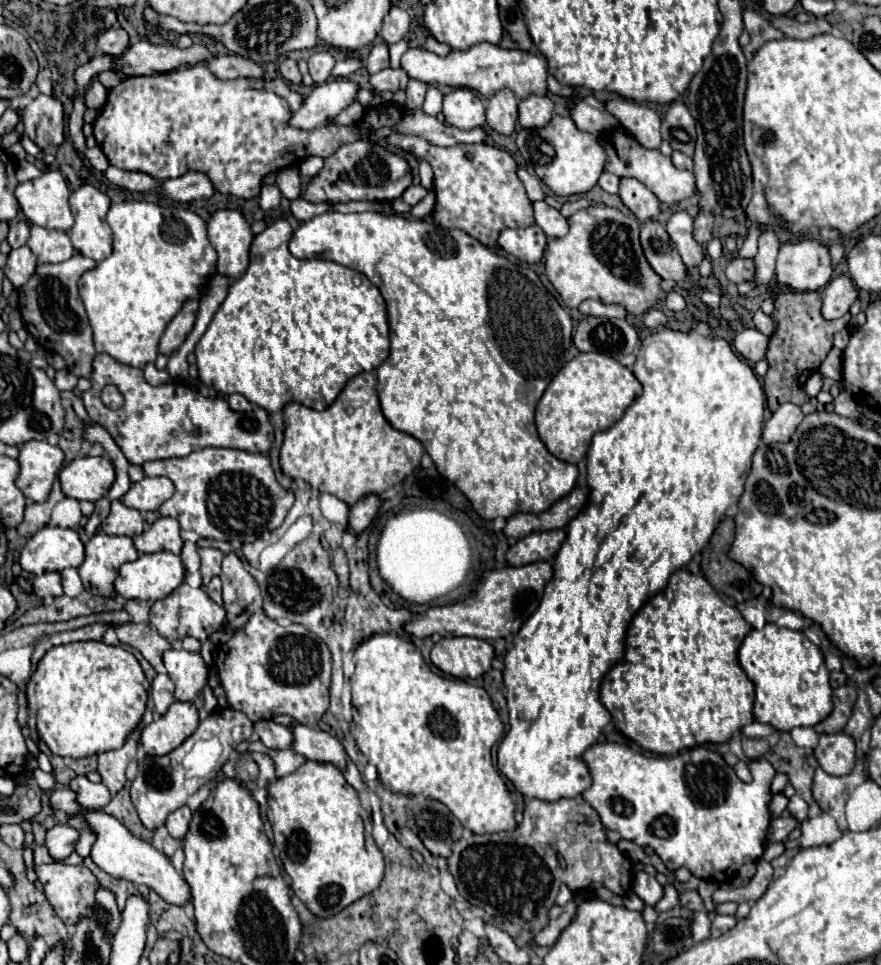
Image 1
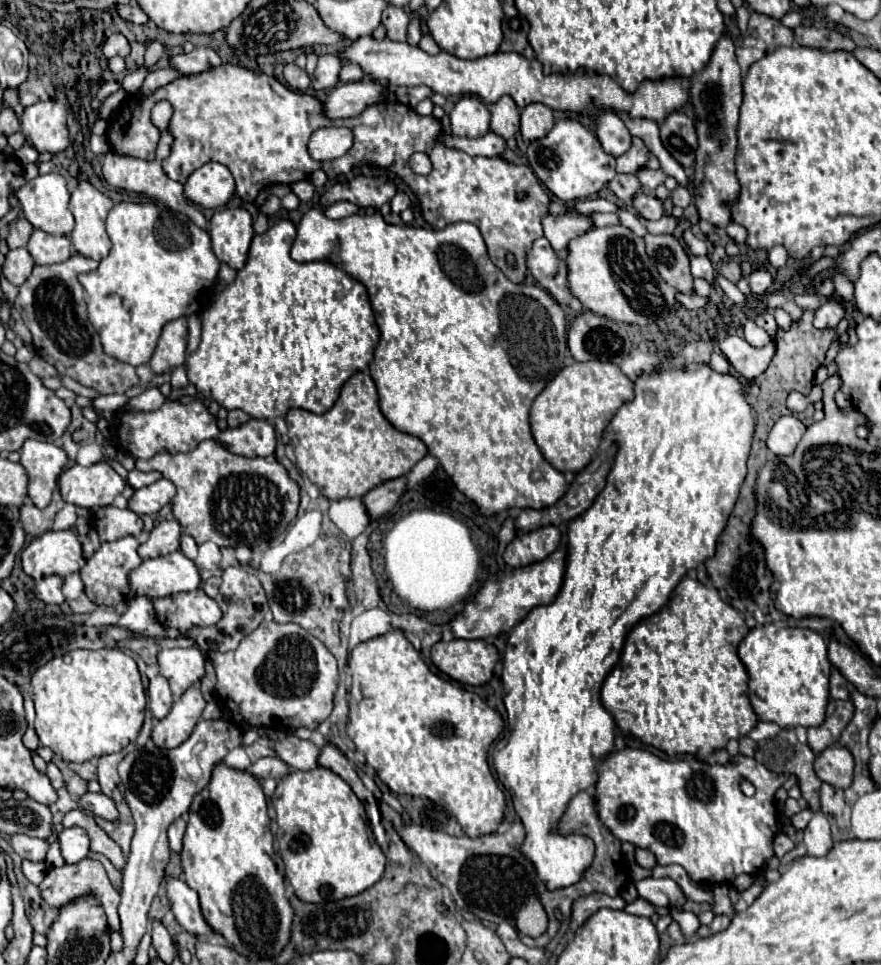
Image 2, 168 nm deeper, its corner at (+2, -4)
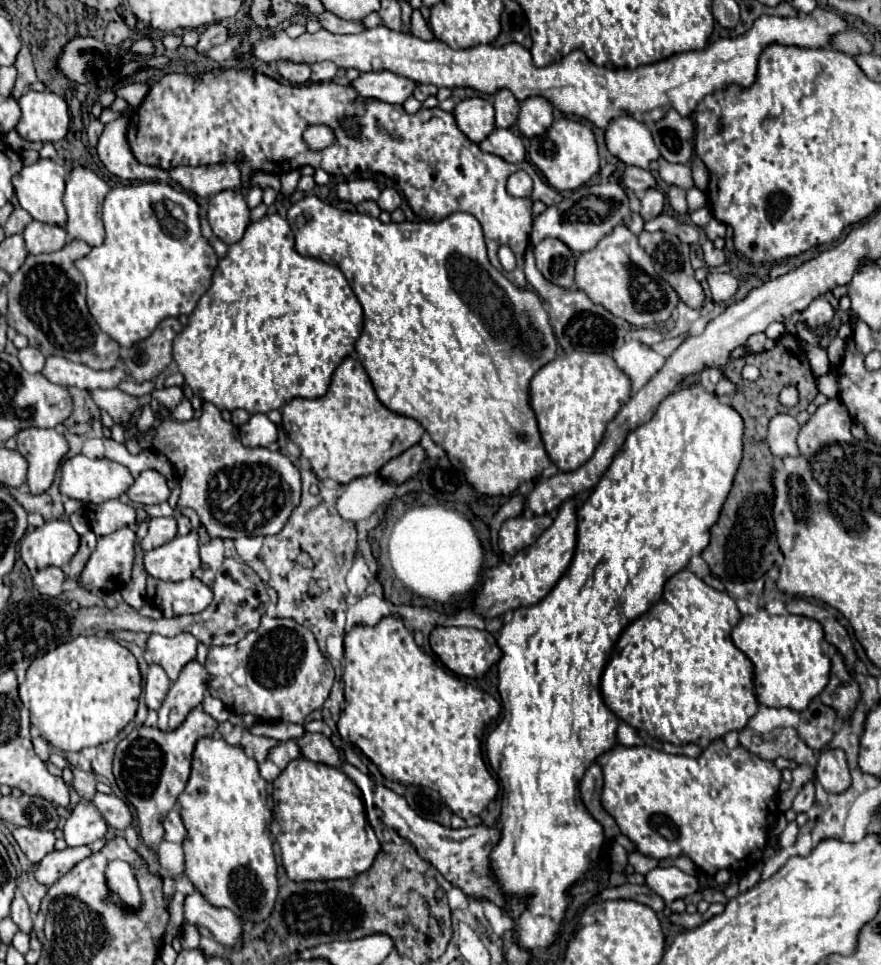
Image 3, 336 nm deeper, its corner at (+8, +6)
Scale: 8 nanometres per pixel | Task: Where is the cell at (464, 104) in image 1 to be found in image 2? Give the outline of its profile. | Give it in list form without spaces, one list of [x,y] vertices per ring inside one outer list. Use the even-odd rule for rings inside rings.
[[[478,97],[460,99],[450,111],[452,133],[458,137],[482,137],[490,131],[490,111]]]

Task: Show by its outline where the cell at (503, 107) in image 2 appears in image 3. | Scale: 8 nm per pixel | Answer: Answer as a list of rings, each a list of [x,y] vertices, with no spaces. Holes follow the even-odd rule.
[[[500,89],[498,93],[494,93],[494,109],[496,109],[496,127],[508,129],[518,119],[520,105],[508,89]]]

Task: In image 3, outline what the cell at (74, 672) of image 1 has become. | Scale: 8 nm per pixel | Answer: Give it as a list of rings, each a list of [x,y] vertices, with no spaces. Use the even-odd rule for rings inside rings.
[[[76,637],[76,639],[72,639],[72,641],[64,643],[64,645],[58,645],[54,651],[48,651],[46,655],[38,657],[36,661],[32,661],[30,667],[28,667],[28,673],[26,673],[26,680],[23,685],[19,686],[18,691],[22,703],[30,709],[30,723],[32,723],[34,727],[38,727],[40,735],[42,735],[52,747],[62,749],[62,751],[82,751],[84,747],[96,747],[96,745],[100,745],[100,743],[104,743],[104,741],[114,739],[114,737],[134,719],[138,708],[138,697],[140,697],[140,693],[142,693],[142,677],[140,677],[140,671],[138,671],[138,661],[136,657],[134,657],[126,647],[122,647],[120,643],[116,643],[114,639],[110,639],[110,637]]]

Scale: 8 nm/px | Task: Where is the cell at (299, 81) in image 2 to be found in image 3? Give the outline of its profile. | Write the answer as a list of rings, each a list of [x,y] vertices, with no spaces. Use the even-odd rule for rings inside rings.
[[[278,61],[278,73],[290,81],[292,85],[306,83],[310,79],[310,67],[306,63],[292,63],[292,61]]]

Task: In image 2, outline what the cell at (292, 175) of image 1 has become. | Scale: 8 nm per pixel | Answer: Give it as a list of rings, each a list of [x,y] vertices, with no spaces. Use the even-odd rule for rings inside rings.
[[[298,181],[298,183],[294,183],[292,185],[292,191],[300,197],[300,201],[310,201],[312,197],[314,197],[314,191],[316,191],[316,187],[310,183],[310,181]]]

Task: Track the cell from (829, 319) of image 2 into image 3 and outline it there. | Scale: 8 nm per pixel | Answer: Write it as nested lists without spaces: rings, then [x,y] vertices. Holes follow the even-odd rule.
[[[818,297],[814,299],[804,311],[802,311],[802,319],[808,323],[808,327],[812,329],[818,329],[818,327],[824,327],[826,323],[830,323],[834,317],[834,307],[824,299],[824,297]]]

